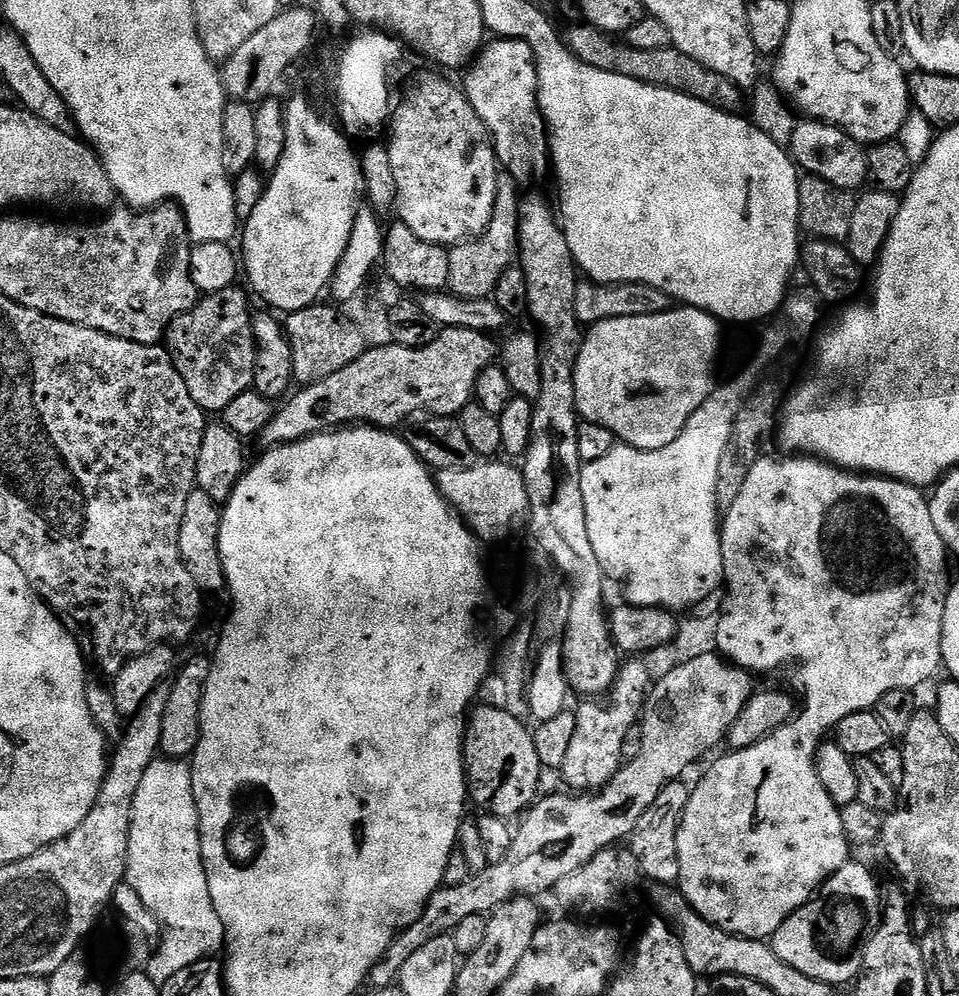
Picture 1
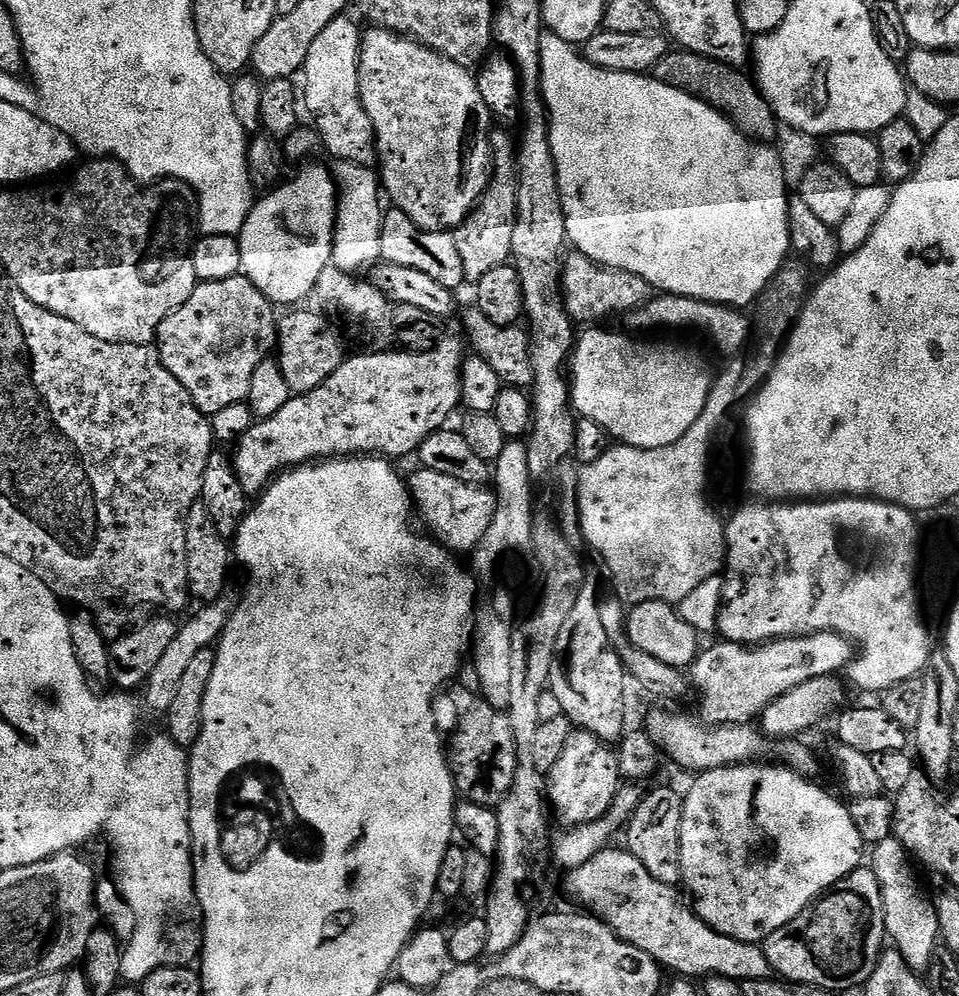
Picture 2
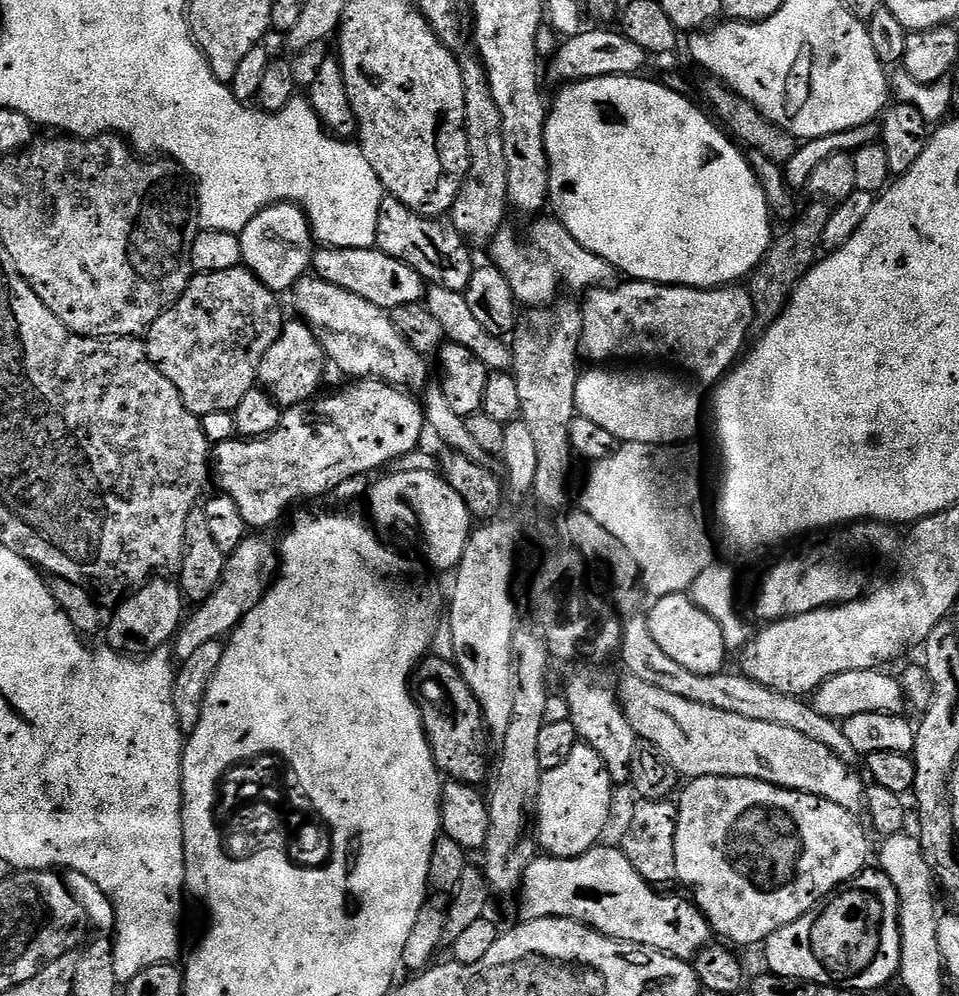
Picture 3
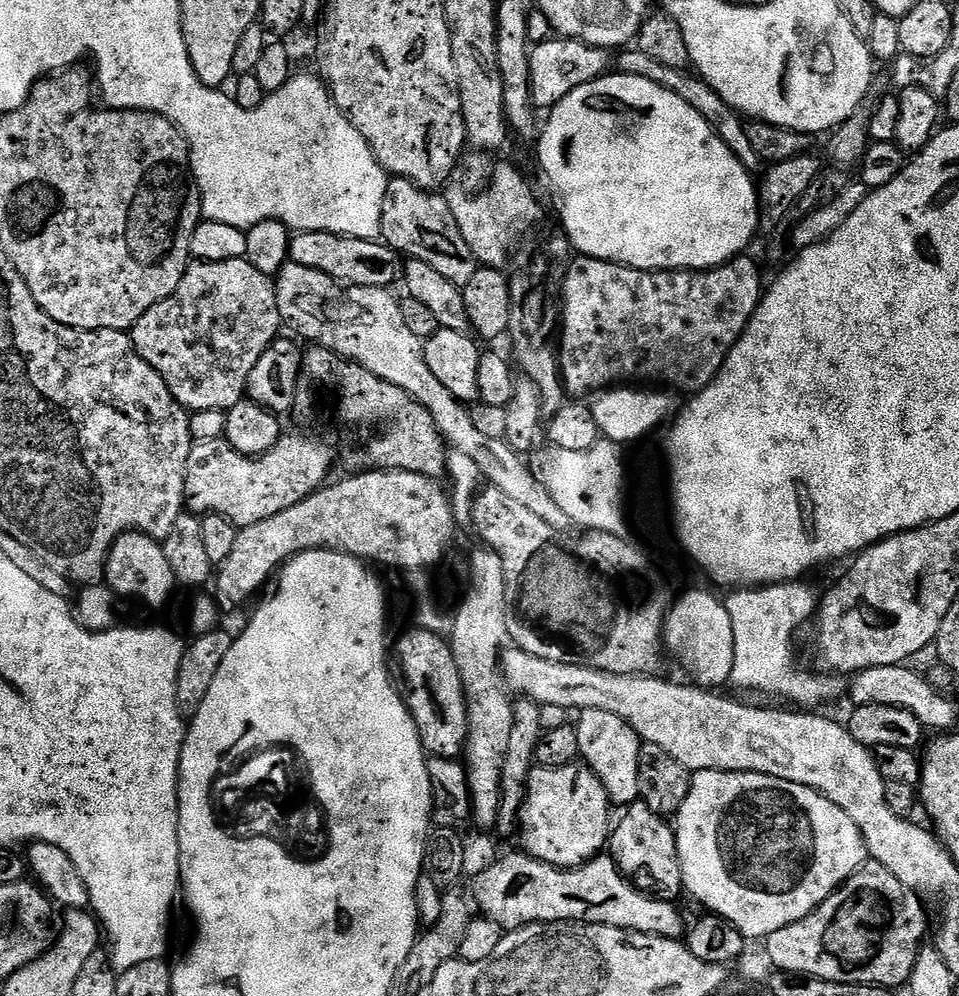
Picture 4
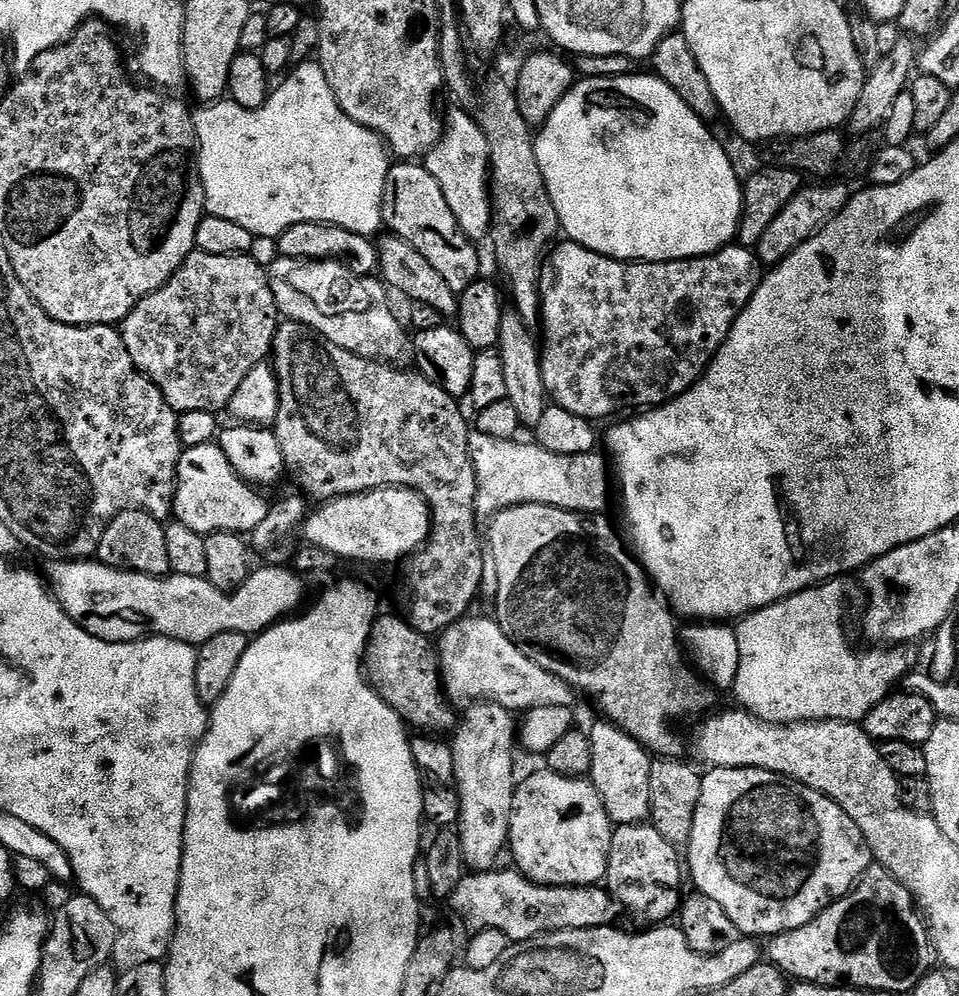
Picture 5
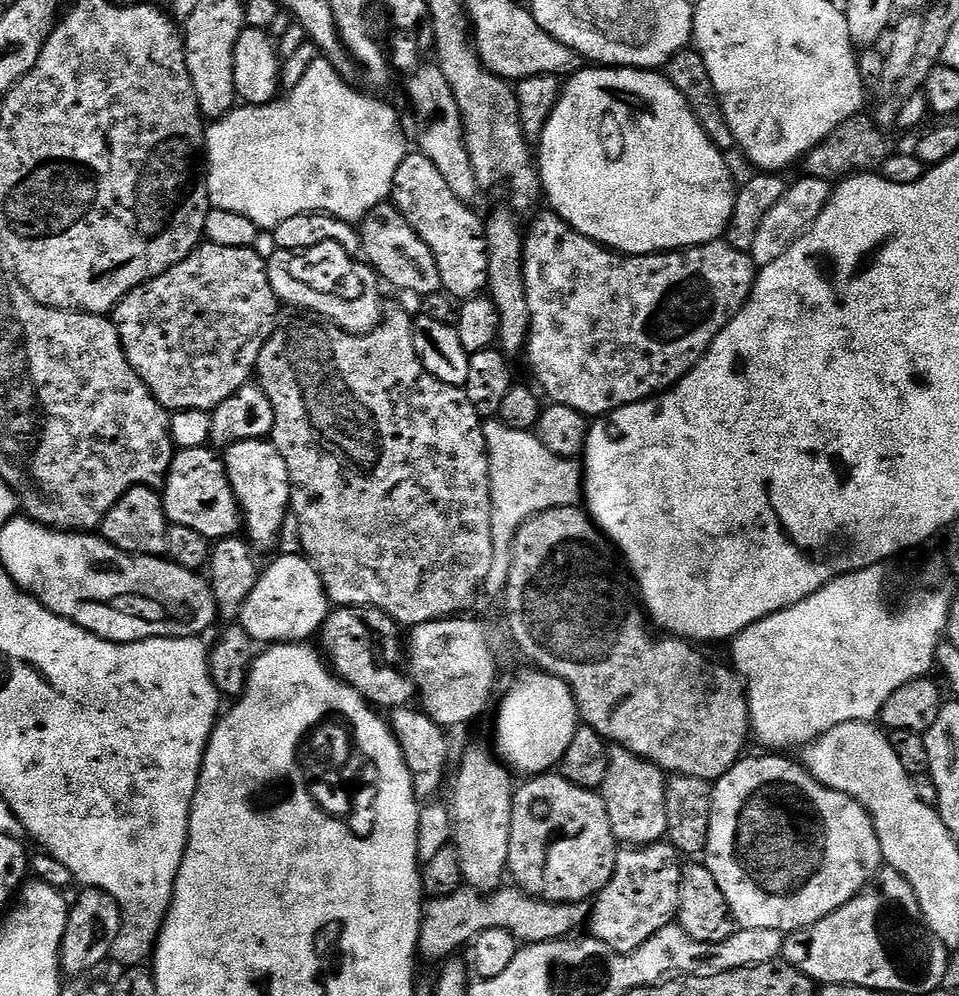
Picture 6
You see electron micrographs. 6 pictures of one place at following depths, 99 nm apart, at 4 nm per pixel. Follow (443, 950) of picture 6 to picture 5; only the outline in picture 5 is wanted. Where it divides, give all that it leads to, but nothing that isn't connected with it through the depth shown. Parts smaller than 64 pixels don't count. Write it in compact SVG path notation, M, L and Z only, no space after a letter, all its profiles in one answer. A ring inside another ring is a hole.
M518 871L472 872L458 882L450 897L450 905L456 911L456 916L469 928L469 933L475 934L486 930L502 930L510 942L532 940L546 932L570 930L571 928L606 928L617 923L616 915L621 915L622 909L616 903L612 893L604 886L591 888L571 888L570 886L554 886L548 888L544 884L536 884Z

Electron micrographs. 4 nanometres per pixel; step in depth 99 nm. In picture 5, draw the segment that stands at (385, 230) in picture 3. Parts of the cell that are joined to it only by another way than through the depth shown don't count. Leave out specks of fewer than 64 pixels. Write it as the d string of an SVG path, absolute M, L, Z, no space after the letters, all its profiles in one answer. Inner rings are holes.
M396 162L389 167L386 174L386 190L384 191L384 214L383 223L387 231L393 236L402 238L446 278L446 286L450 290L461 293L466 290L481 275L480 256L476 253L477 245L468 239L468 236L458 226L458 218L454 218L454 213L450 210L450 205L446 202L446 197L442 195L442 186L434 182L434 174L430 174L424 169L423 163L420 162Z

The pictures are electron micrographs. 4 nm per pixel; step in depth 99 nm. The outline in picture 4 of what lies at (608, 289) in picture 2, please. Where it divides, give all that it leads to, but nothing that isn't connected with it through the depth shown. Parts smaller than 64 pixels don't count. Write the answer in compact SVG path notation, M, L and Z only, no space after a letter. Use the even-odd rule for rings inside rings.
M504 164L493 171L492 179L486 187L475 194L463 187L451 188L446 192L448 205L454 214L454 222L458 222L458 230L462 230L462 238L466 238L466 246L470 246L470 254L474 254L477 265L507 269L512 247L519 242L520 236L526 235L544 216L531 186L524 181L523 174L514 165Z

